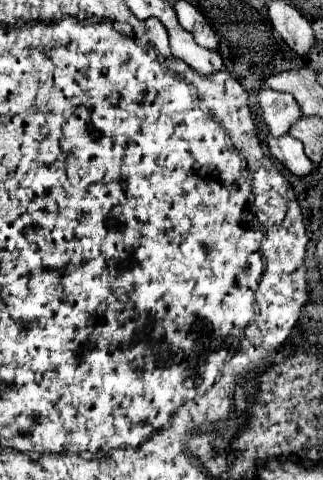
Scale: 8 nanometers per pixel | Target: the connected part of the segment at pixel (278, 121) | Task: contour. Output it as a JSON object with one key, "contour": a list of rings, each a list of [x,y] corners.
{"contour":[[[260,88],[256,90],[256,98],[260,106],[260,116],[274,136],[286,134],[290,124],[294,124],[294,120],[302,116],[298,102],[290,94]]]}

